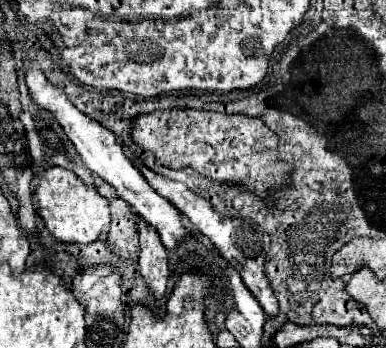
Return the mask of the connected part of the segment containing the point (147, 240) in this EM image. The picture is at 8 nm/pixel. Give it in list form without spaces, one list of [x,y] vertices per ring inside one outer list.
[[[137,220],[137,226],[139,226],[139,248],[141,248],[139,254],[141,276],[145,278],[145,286],[153,296],[155,306],[159,306],[159,300],[165,294],[165,284],[169,278],[167,252],[155,228],[149,228],[149,224],[145,224],[143,220]]]

